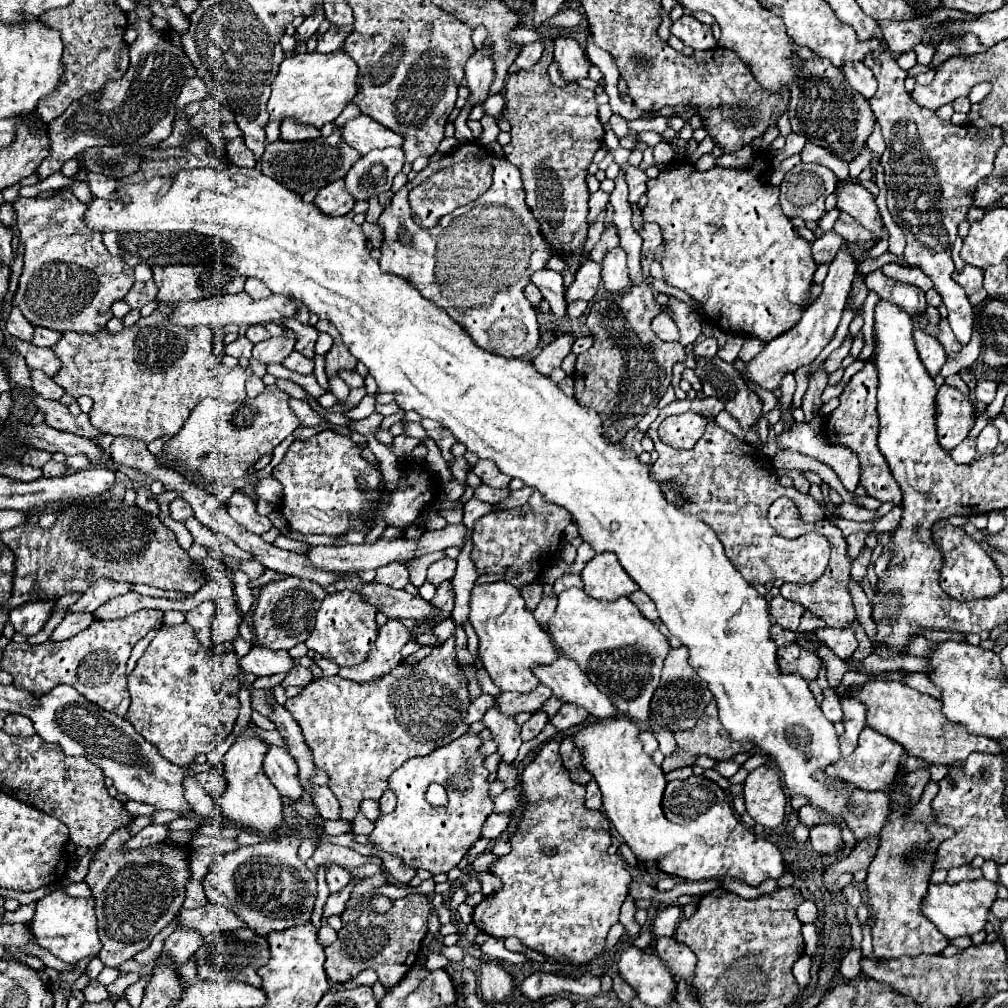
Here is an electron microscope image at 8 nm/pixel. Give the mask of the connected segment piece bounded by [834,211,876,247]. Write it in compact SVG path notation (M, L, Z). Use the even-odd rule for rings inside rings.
M840 211L840 217L834 223L834 231L840 237L844 237L844 241L864 241L864 243L870 243L870 247L876 243L872 233L868 233L862 225L858 225L856 219L852 215L848 215L846 211Z

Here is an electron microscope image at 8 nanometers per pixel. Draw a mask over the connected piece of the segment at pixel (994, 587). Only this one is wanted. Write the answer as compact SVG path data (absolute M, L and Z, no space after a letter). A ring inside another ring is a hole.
M938 521L932 529L932 537L936 547L942 553L942 569L940 569L940 587L958 601L994 597L1002 591L1002 575L998 573L990 555L962 529L954 527L948 521Z

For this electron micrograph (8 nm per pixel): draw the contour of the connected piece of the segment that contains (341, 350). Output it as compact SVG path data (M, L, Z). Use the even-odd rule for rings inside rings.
M318 321L318 325L322 325L322 331L326 331L328 335L332 335L332 339L334 339L332 349L324 355L324 359L326 359L326 375L328 375L328 379L338 377L338 373L340 373L342 369L350 369L350 371L354 371L358 361L352 357L352 353L350 353L350 351L346 349L346 345L342 343L340 333L336 333L336 327L334 327L334 325L328 325L328 321Z

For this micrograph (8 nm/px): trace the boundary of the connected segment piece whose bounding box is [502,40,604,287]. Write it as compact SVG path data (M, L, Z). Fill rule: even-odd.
M545 41L544 53L530 69L520 69L508 75L504 99L504 119L512 125L512 141L504 147L512 165L522 173L526 203L540 223L542 235L566 255L568 271L564 273L564 287L572 283L574 271L580 265L580 253L588 233L588 165L604 139L604 127L598 119L598 105L594 91L578 83L556 87L548 77L548 65L554 61L554 42Z

